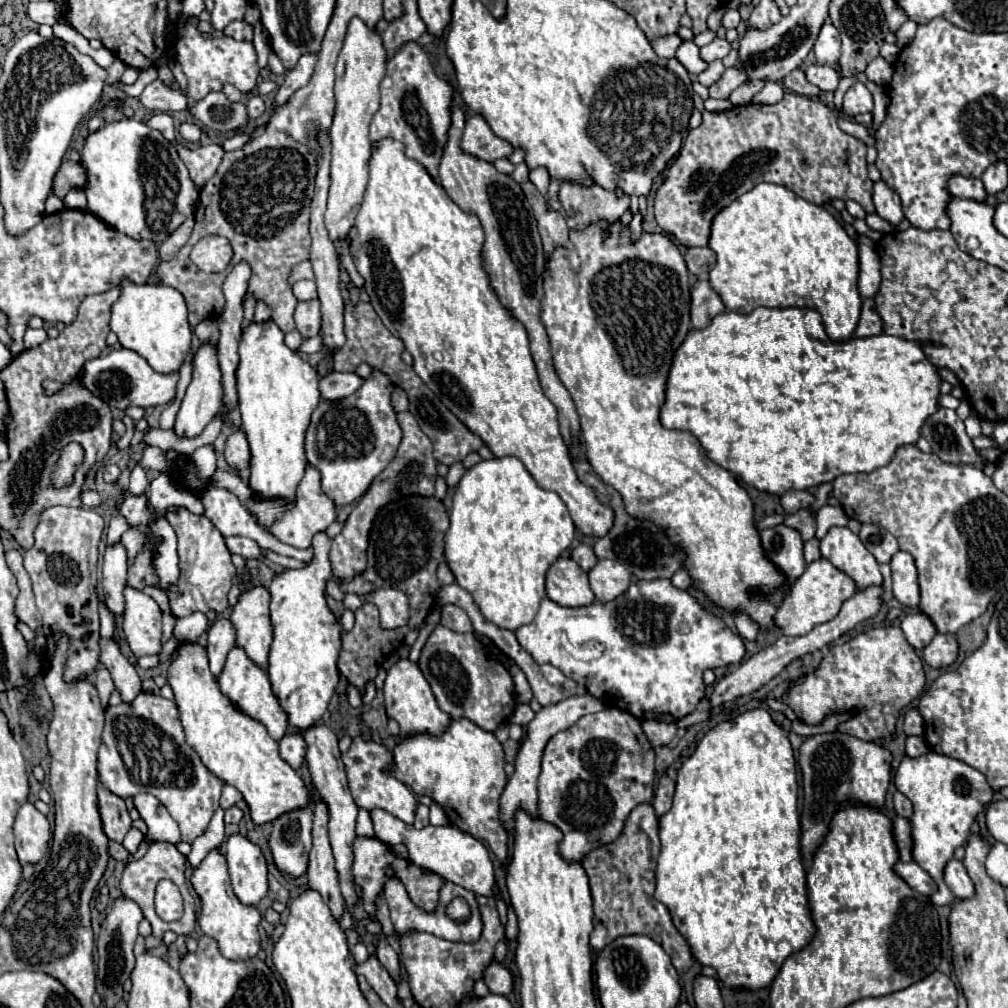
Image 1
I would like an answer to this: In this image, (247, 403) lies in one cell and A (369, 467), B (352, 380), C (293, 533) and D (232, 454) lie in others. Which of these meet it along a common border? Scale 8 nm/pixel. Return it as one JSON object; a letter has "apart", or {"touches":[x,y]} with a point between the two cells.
{"A":{"touches":[305,433]},"B":{"touches":[319,389]},"C":{"touches":[279,498]},"D":{"touches":[248,445]}}

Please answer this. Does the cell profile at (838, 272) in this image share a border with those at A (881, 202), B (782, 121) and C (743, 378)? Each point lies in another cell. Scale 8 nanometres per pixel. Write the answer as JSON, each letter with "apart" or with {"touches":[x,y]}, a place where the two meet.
{"A":"apart","B":{"touches":[753,188]},"C":{"touches":[797,308]}}

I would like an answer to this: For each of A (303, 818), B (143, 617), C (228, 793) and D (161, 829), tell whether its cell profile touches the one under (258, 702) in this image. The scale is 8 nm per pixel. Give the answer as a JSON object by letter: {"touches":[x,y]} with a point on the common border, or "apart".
{"A":"apart","B":"apart","C":"apart","D":"apart"}

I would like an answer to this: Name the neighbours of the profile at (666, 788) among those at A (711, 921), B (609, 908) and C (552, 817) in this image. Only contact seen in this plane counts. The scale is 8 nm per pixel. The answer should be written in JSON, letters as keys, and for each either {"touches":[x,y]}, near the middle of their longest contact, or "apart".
{"A":{"touches":[672,798]},"B":{"touches":[654,811]},"C":{"touches":[654,790]}}

